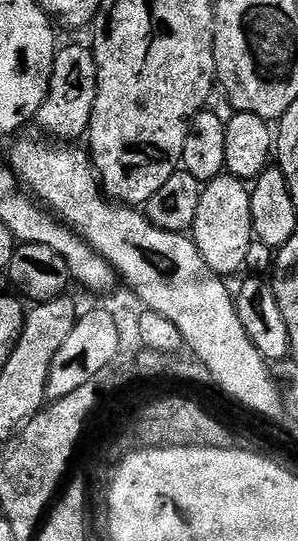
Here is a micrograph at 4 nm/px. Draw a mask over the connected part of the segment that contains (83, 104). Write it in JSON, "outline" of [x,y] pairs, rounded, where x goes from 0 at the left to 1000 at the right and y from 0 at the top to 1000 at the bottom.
{"outline":[[[225,85],[195,94],[185,104],[185,116],[178,118],[178,140],[171,142],[171,153],[164,155],[164,170],[158,172],[158,183],[151,185],[151,192],[138,192],[138,200],[131,201],[124,213],[124,227],[131,226],[131,233],[148,240],[154,253],[171,259],[195,259],[211,266],[238,266],[255,259],[248,255],[275,257],[282,250],[289,250],[292,242],[305,237],[305,216],[312,214],[312,192],[326,185],[326,118],[319,116],[315,98],[302,91],[292,92],[279,85]]]}

